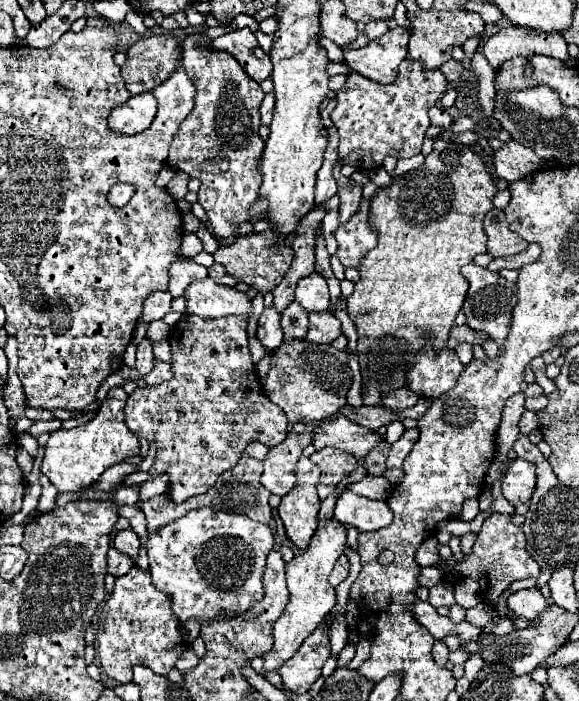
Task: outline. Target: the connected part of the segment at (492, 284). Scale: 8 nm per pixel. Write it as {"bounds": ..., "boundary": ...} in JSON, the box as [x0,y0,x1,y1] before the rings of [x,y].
{"bounds":[462,264,516,346],"boundary":[[[466,264],[462,268],[462,274],[470,282],[470,288],[468,288],[468,294],[464,300],[464,308],[462,308],[466,314],[466,324],[474,330],[486,332],[498,346],[502,346],[508,336],[512,308],[516,306],[516,284],[504,280],[498,272],[490,272],[476,264]]]}

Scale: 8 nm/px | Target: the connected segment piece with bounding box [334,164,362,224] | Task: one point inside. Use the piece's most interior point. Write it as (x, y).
(350, 193)

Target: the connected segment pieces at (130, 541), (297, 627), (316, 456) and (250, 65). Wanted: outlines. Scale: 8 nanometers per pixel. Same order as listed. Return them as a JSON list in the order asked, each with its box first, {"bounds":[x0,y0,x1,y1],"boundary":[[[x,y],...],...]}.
[{"bounds":[114,530,140,562],"boundary":[[[120,530],[114,536],[114,548],[124,552],[126,556],[130,556],[132,562],[136,562],[138,556],[140,556],[140,540],[134,534],[134,530]]]},{"bounds":[264,518,346,670],"boundary":[[[334,518],[326,520],[324,524],[318,524],[310,546],[296,554],[288,564],[286,564],[286,582],[290,590],[290,600],[282,612],[282,616],[274,622],[274,650],[264,656],[264,670],[278,670],[288,658],[296,654],[300,644],[304,642],[306,636],[310,636],[316,626],[332,612],[336,606],[336,594],[334,588],[328,584],[328,576],[334,568],[334,562],[338,556],[344,552],[346,544],[346,524],[336,522]]]},{"bounds":[310,448,356,500],"boundary":[[[322,448],[316,450],[310,460],[320,468],[320,480],[316,484],[320,500],[324,500],[342,478],[346,478],[356,468],[356,458],[348,452],[340,452],[338,448]]]},{"bounds":[212,28,272,82],"boundary":[[[242,28],[242,30],[230,32],[230,34],[224,34],[216,40],[212,40],[212,48],[232,54],[242,64],[246,74],[250,78],[254,78],[256,82],[262,82],[262,80],[270,78],[270,74],[272,74],[270,56],[260,48],[260,44],[250,28]]]}]

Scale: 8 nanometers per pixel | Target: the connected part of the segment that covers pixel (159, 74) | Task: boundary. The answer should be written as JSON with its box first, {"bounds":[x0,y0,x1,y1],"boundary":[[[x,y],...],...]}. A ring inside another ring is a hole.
{"bounds":[122,36,182,96],"boundary":[[[172,36],[138,40],[128,50],[128,60],[122,66],[122,78],[130,96],[160,86],[168,76],[172,76],[172,72],[176,72],[176,60],[180,58],[182,46]]]}

